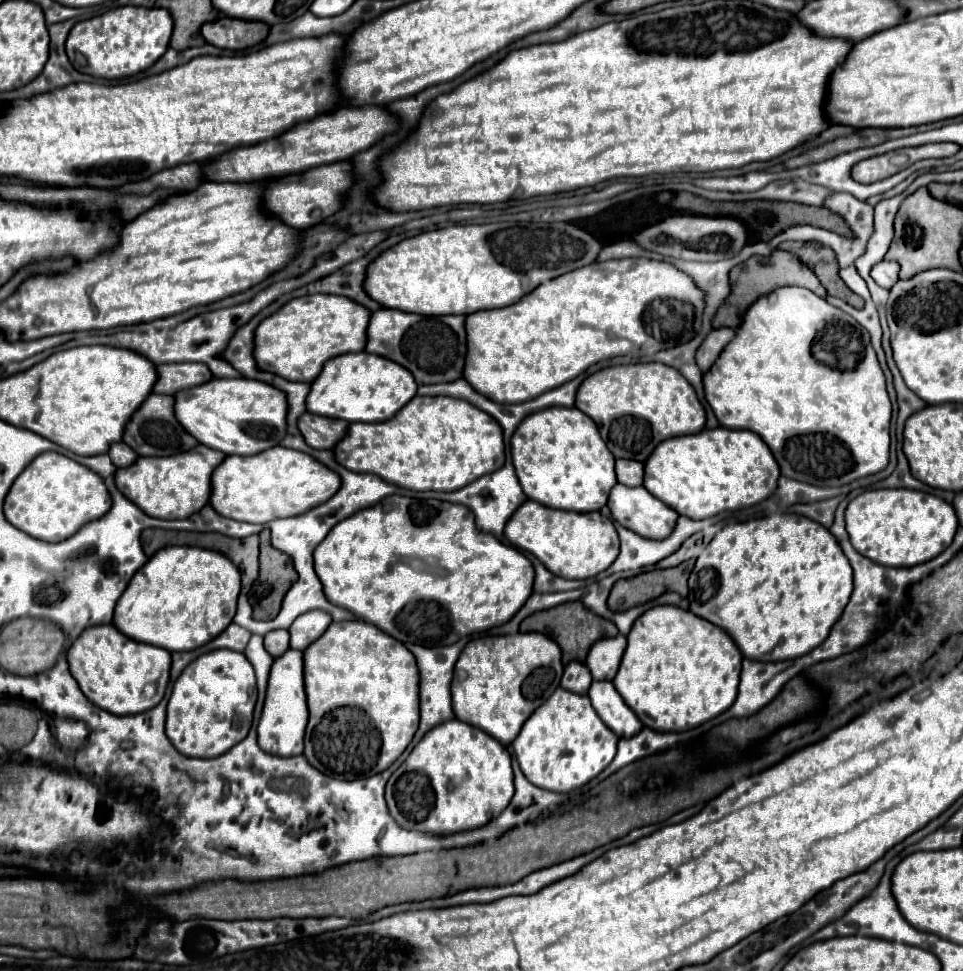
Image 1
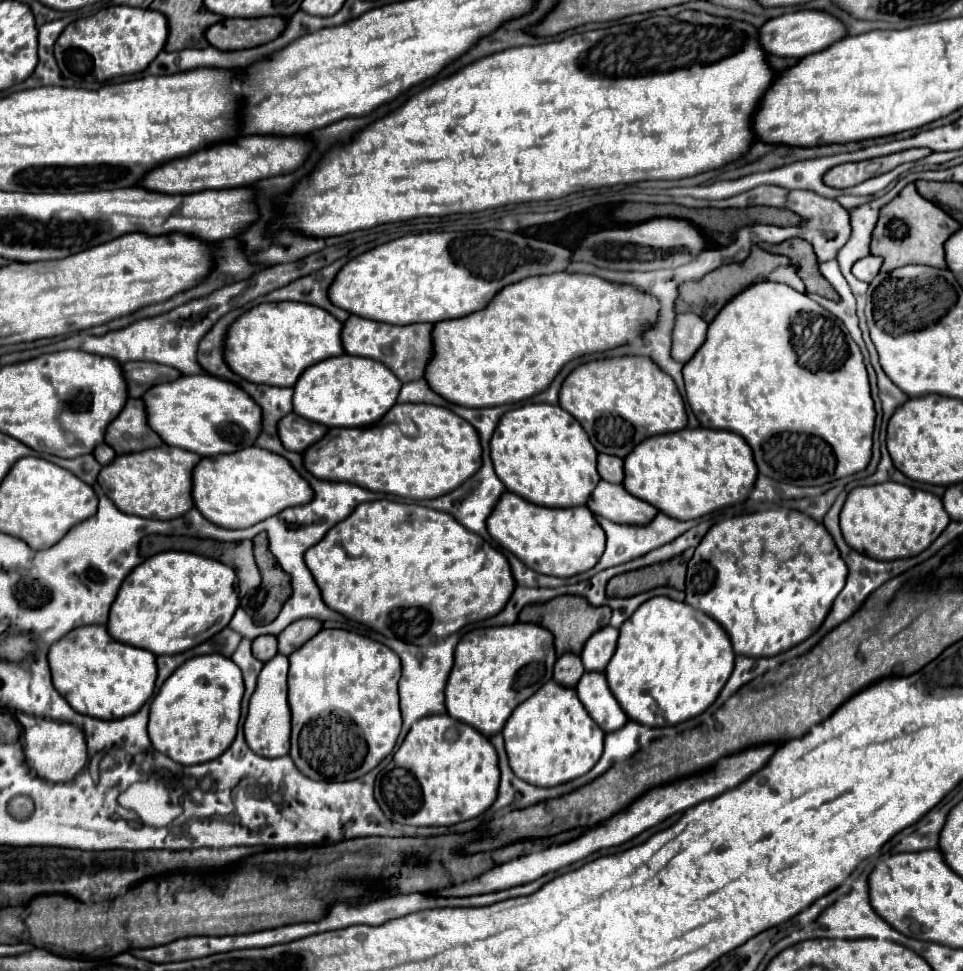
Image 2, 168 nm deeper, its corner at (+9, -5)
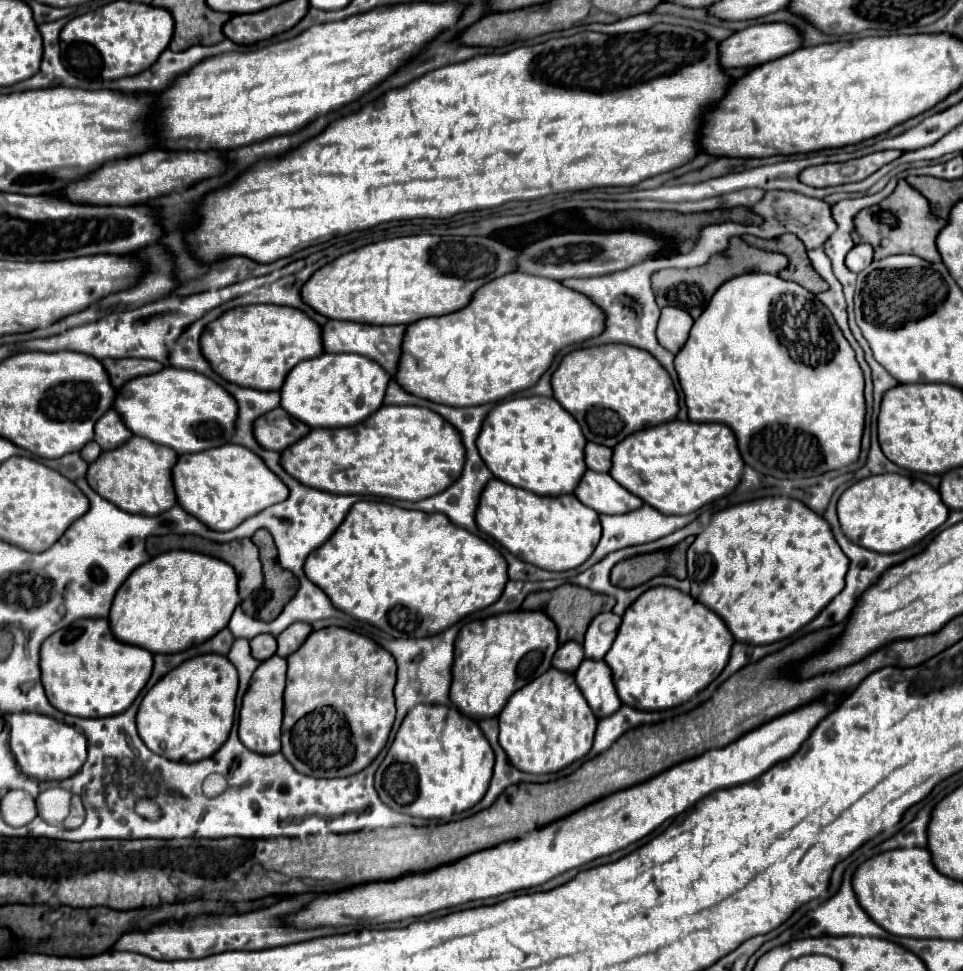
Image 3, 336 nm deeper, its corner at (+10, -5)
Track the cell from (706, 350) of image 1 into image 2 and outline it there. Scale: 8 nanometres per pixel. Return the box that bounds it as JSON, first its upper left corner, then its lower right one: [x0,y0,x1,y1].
[670,313,708,363]

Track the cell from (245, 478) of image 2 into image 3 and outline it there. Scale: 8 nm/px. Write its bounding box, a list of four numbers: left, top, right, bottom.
[173,443,289,531]

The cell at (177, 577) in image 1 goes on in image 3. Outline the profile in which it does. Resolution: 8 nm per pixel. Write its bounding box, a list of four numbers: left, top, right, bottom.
[109,551,239,653]

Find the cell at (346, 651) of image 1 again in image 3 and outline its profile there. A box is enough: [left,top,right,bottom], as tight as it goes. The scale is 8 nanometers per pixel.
[281,627,397,777]

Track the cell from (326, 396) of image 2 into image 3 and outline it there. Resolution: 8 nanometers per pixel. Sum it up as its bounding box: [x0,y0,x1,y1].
[281,353,391,427]

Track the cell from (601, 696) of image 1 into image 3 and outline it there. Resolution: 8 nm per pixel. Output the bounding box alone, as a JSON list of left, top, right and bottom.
[575,661,623,719]

